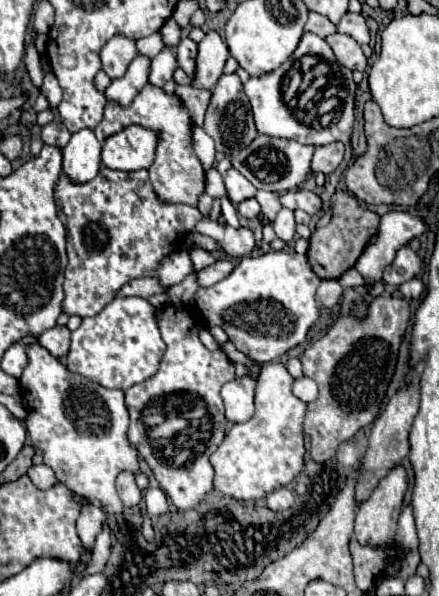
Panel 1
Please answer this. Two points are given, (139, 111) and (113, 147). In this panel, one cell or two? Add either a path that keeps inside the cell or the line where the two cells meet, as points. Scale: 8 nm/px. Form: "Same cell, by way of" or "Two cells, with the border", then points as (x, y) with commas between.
Two cells, with the border (102, 142), (105, 142), (109, 137), (116, 135), (125, 127), (130, 127), (131, 125), (142, 125), (143, 127), (160, 131), (155, 160), (148, 169)

